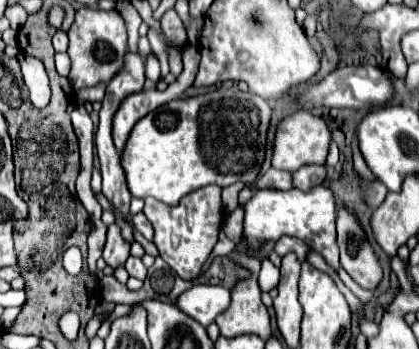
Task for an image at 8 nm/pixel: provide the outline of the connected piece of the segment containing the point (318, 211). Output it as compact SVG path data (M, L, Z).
M317 185L309 191L301 189L259 189L253 193L249 203L245 205L245 225L243 237L247 239L253 251L261 251L263 241L277 241L283 235L299 237L309 243L311 249L323 255L327 265L339 271L339 249L337 249L337 233L335 233L335 197L333 191L325 185Z

